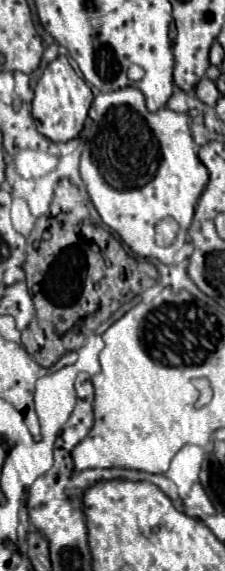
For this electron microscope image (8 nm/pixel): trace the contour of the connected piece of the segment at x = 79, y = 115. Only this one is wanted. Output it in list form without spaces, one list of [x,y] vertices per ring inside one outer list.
[[[58,56],[50,62],[34,88],[32,98],[32,116],[40,134],[44,134],[52,142],[68,142],[76,138],[82,130],[82,124],[88,116],[92,104],[92,90],[90,86],[74,72],[70,62],[64,56]]]

